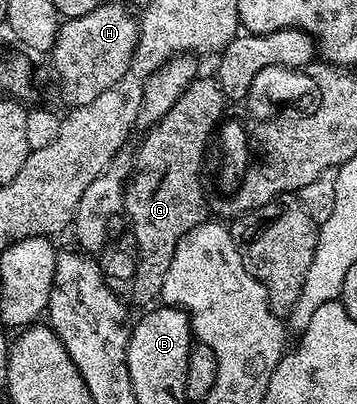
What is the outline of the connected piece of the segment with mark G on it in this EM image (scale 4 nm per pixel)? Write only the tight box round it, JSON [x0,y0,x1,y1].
[123,77,227,305]

